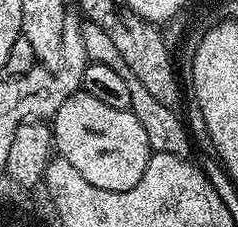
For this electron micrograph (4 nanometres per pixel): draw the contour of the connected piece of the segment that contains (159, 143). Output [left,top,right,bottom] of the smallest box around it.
[80,20,189,155]

